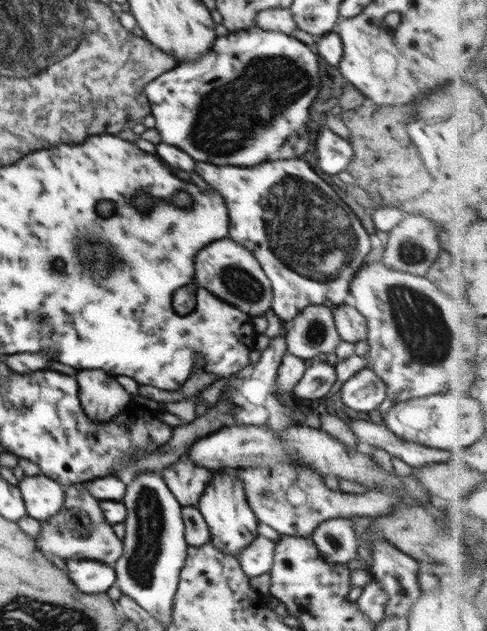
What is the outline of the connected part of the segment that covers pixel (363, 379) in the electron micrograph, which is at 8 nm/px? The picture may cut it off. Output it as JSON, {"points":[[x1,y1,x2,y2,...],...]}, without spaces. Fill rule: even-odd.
{"points":[[364,367,348,378,341,386,342,402,358,412,370,412,379,408,387,398,386,385,372,369]]}

